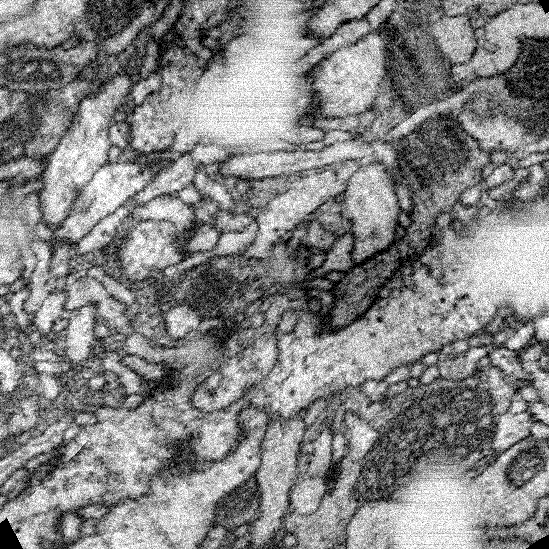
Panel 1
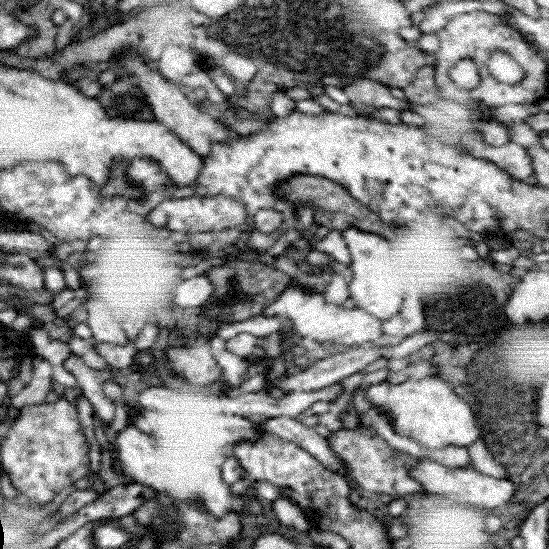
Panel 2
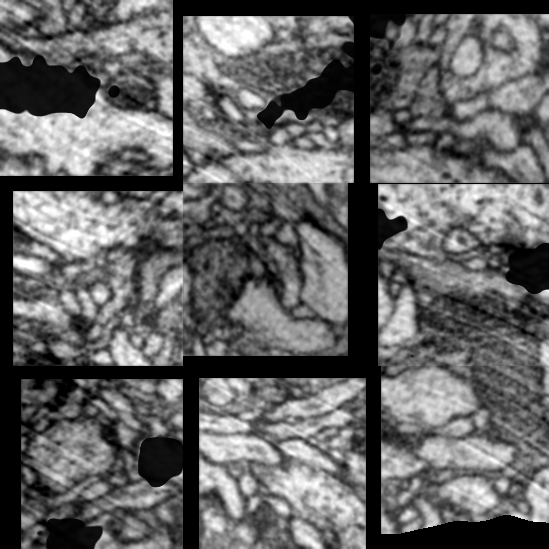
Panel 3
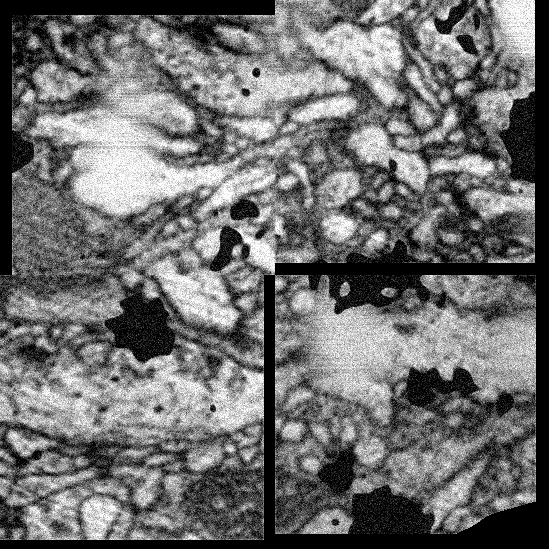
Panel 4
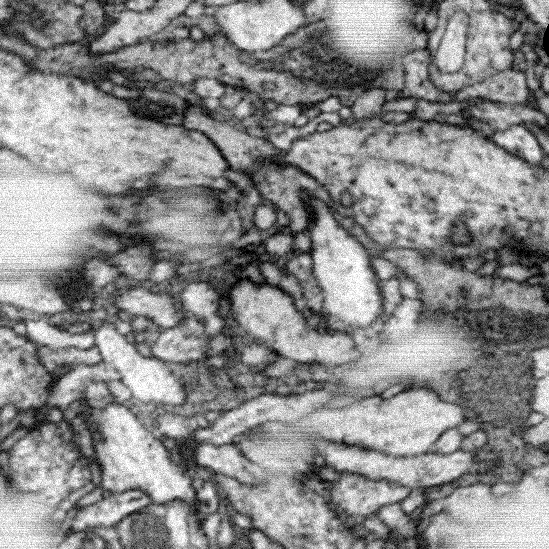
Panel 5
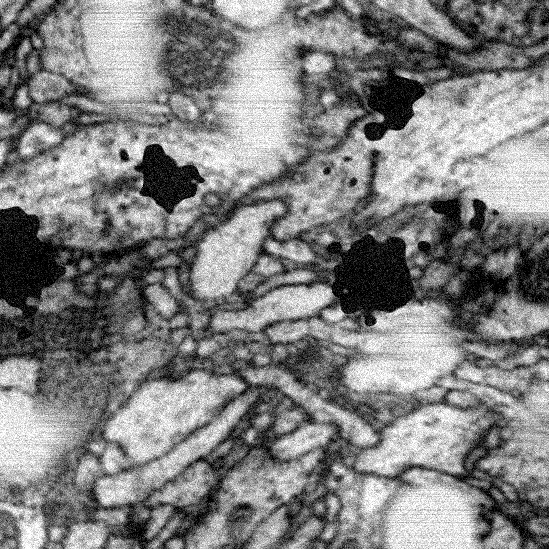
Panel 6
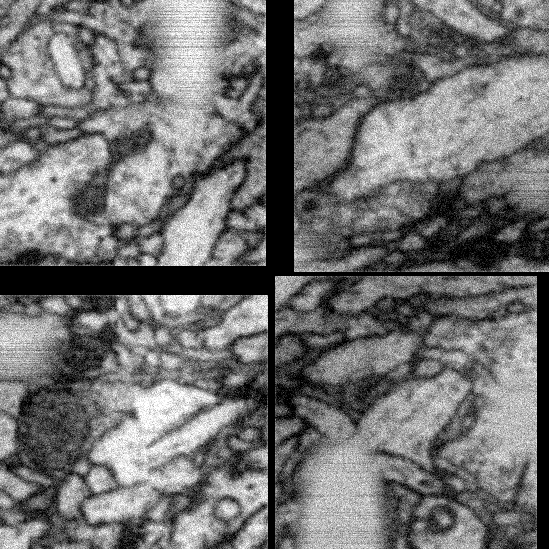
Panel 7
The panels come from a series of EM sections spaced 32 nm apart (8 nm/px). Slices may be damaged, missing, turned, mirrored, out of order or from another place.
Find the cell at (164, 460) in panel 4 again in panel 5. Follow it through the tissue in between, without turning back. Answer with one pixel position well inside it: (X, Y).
(408, 106)

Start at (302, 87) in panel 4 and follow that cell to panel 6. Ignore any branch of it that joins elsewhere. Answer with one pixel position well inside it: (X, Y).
(291, 447)

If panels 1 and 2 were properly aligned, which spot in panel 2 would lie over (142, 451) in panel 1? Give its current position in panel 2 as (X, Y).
(80, 196)

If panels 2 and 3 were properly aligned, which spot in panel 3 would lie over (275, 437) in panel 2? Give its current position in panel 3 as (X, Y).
(291, 458)

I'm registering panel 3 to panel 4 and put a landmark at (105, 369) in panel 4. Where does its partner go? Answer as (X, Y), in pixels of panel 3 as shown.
(451, 225)

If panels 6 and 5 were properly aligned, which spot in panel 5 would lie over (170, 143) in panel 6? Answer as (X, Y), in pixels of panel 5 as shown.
(381, 143)

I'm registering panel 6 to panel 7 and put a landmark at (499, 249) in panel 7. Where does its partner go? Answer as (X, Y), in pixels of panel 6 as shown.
(494, 283)

